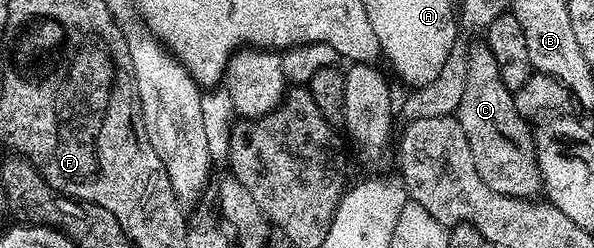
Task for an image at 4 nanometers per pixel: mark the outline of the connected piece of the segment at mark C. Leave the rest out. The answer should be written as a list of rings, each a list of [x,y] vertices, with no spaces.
[[[470,43],[467,51],[467,86],[463,89],[463,99],[459,101],[455,115],[459,126],[463,126],[463,134],[467,134],[467,146],[471,146],[475,170],[479,170],[479,178],[499,194],[520,200],[540,197],[543,181],[534,129],[529,129],[530,121],[515,110],[513,93],[503,86],[495,54],[491,54],[488,43]]]

